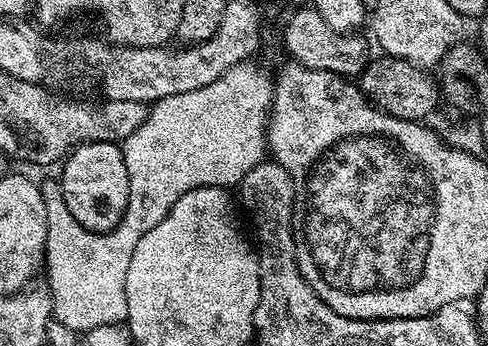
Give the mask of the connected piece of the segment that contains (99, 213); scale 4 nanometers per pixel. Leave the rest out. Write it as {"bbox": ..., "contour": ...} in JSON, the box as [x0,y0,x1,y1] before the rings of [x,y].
{"bbox":[61,141,130,233],"contour":[[[88,141],[70,150],[61,162],[62,198],[76,223],[93,233],[110,233],[122,221],[128,207],[130,180],[126,154],[121,144],[113,141]]]}

